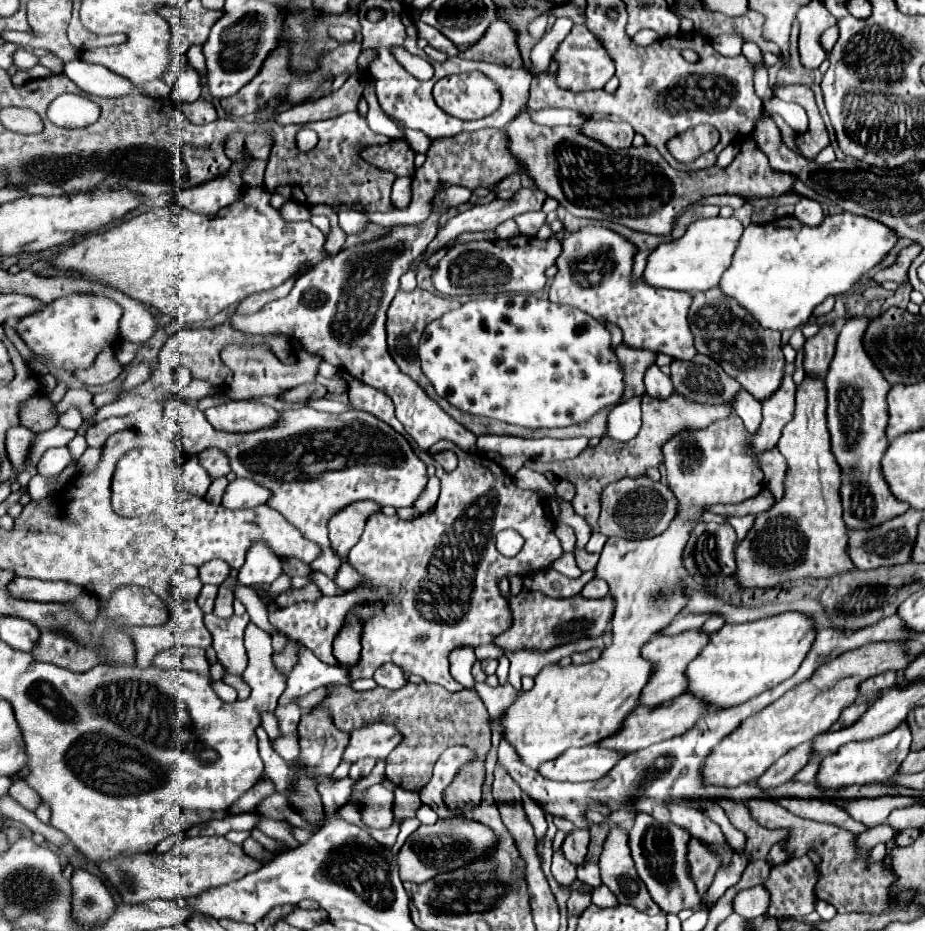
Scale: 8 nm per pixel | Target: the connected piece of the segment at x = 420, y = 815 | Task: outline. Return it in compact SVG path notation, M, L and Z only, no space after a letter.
M421 804L416 811L416 817L421 824L434 824L438 819L437 813L429 805Z

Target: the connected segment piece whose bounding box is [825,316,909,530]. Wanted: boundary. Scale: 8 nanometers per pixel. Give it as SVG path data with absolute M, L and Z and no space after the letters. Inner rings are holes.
M849 316L841 334L837 338L837 350L829 372L825 376L827 396L831 398L827 406L827 426L831 434L833 454L841 466L841 502L843 520L849 530L871 530L883 522L901 516L909 510L905 502L897 502L885 480L881 478L881 454L889 444L885 438L887 422L887 402L889 382L883 372L877 370L873 358L863 346L865 332L871 324L869 316Z

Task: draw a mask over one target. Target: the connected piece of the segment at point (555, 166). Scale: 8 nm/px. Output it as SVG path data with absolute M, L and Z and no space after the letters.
M527 110L509 124L507 134L509 152L517 160L519 168L535 180L537 188L559 200L559 204L573 216L609 220L645 234L671 234L673 218L679 210L705 196L735 194L751 202L795 194L795 176L773 170L767 156L755 146L753 138L745 138L745 142L741 142L741 152L727 168L711 166L697 172L681 172L671 168L649 144L615 150L587 136L583 126L547 128L533 124Z

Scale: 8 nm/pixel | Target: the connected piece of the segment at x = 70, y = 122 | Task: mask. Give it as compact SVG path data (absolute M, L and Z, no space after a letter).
M61 94L49 106L49 120L63 128L89 126L99 118L99 106L85 96Z

